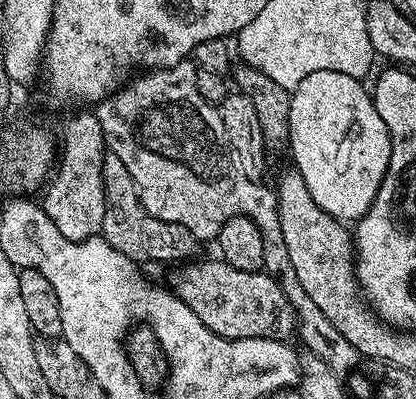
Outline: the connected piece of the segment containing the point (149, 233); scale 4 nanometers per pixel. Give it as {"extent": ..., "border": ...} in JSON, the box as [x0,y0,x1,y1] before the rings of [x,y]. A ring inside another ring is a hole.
{"extent":[100,152,199,263],"border":[[[106,152],[103,159],[103,187],[105,188],[105,214],[100,236],[105,238],[112,249],[138,263],[144,261],[181,263],[192,258],[189,256],[196,251],[199,245],[198,238],[193,237],[185,227],[150,217],[144,209],[140,208],[133,198],[135,190],[131,175],[127,175],[127,167],[123,167],[119,155],[111,152]]]}

